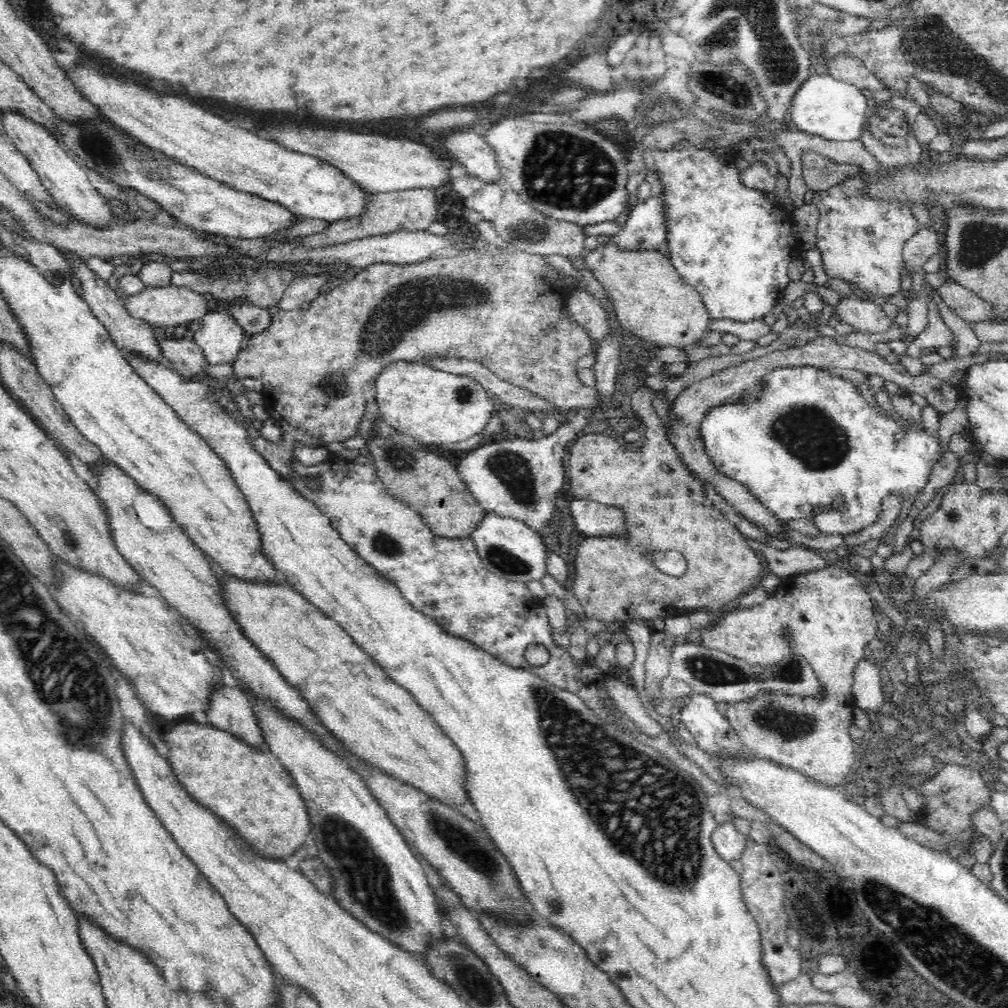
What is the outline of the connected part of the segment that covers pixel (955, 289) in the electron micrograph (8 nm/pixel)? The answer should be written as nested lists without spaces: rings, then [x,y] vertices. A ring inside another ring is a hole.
[[[945,278],[937,291],[942,302],[968,324],[995,318],[993,316],[993,306],[989,302],[978,298],[970,289],[956,284],[951,279]]]

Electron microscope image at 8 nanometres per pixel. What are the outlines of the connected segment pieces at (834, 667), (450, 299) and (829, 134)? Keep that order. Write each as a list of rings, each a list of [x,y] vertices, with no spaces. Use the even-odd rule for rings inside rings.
[[[835,564],[821,570],[786,577],[762,603],[746,609],[736,605],[732,612],[723,618],[714,616],[712,624],[702,630],[702,646],[727,652],[730,656],[748,663],[770,666],[796,652],[810,663],[825,691],[824,696],[820,698],[768,694],[728,703],[725,717],[741,738],[740,742],[745,746],[746,752],[756,758],[766,758],[780,766],[792,768],[806,778],[828,786],[840,786],[846,778],[850,778],[854,762],[853,739],[848,734],[855,708],[852,695],[853,676],[856,665],[864,658],[866,644],[874,638],[877,631],[878,620],[872,606],[874,600],[868,595],[865,582],[855,578],[849,567]],[[784,632],[788,632],[791,643],[784,637]]]
[[[477,242],[475,247],[471,247],[467,251],[462,251],[453,258],[445,255],[436,256],[417,263],[391,263],[382,262],[367,266],[362,272],[358,273],[353,280],[349,280],[344,284],[334,287],[333,290],[319,295],[311,302],[311,307],[307,310],[298,309],[290,311],[278,311],[272,314],[272,324],[268,326],[268,330],[248,337],[244,343],[244,348],[232,362],[233,372],[239,379],[258,378],[262,381],[261,395],[264,400],[263,406],[269,413],[269,416],[275,420],[275,423],[282,429],[281,441],[268,441],[262,436],[256,435],[251,438],[252,448],[274,469],[278,474],[282,475],[287,481],[291,480],[294,469],[292,462],[295,462],[294,452],[292,448],[296,444],[310,444],[315,447],[327,447],[330,442],[344,442],[352,436],[358,436],[358,424],[360,418],[366,410],[366,401],[364,400],[365,383],[374,382],[383,368],[392,361],[417,361],[425,362],[428,358],[460,358],[473,360],[482,363],[482,366],[492,370],[500,379],[511,382],[512,385],[538,393],[540,397],[548,399],[554,403],[558,410],[564,413],[570,409],[592,409],[597,412],[599,409],[599,396],[595,388],[585,386],[578,375],[578,360],[584,355],[594,354],[592,348],[594,340],[588,336],[587,330],[580,326],[575,319],[570,316],[570,312],[561,313],[561,310],[567,306],[567,298],[572,290],[566,290],[562,284],[562,279],[566,277],[561,271],[547,265],[542,259],[542,255],[530,254],[524,251],[504,250],[504,248],[495,247],[485,242]]]
[[[830,74],[810,76],[792,100],[791,127],[826,140],[848,141],[862,139],[866,128],[868,102],[861,89],[834,79]]]

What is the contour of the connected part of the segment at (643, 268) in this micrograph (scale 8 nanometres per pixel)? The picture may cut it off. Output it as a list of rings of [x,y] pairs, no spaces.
[[[612,240],[606,244],[598,244],[593,251],[585,252],[583,266],[607,290],[617,320],[627,334],[633,334],[640,340],[653,343],[652,348],[676,347],[685,351],[685,347],[695,346],[696,342],[708,333],[707,328],[712,318],[705,307],[702,295],[693,286],[683,283],[678,271],[671,263],[671,257],[668,258],[660,251],[624,251]]]

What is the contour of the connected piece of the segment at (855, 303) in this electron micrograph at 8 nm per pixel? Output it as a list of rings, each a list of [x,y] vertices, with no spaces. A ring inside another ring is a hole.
[[[857,296],[840,298],[834,312],[836,318],[850,324],[858,332],[886,332],[892,324],[881,305]]]

